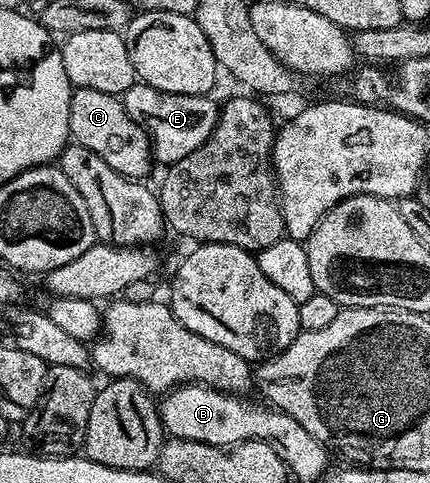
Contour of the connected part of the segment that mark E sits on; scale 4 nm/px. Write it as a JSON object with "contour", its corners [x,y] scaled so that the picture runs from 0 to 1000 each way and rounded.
{"contour":[[[312,172],[286,195],[291,228],[314,255],[323,255],[347,277],[347,290],[356,304],[358,327],[377,333],[377,344],[391,346],[405,333],[444,321],[495,280],[495,267],[505,259],[509,240],[507,211],[495,211],[493,199],[479,197],[407,197],[388,188],[370,188],[360,180],[335,172]]]}

